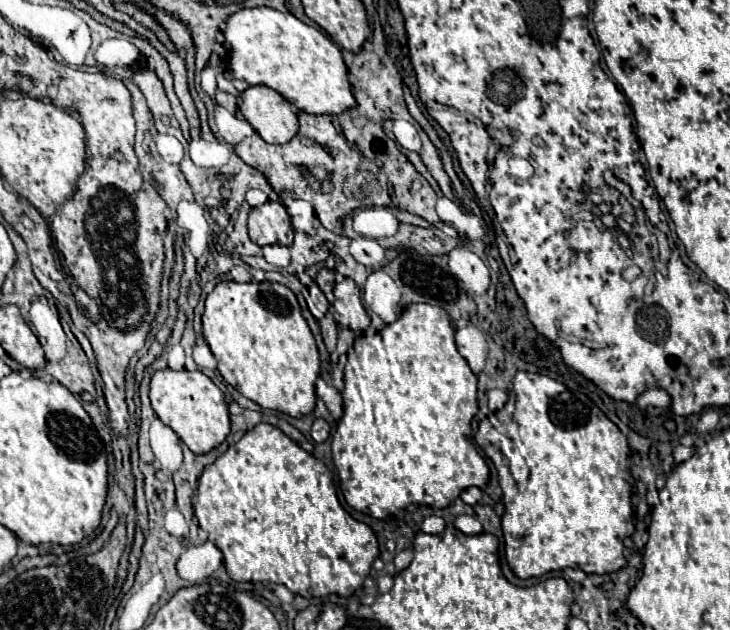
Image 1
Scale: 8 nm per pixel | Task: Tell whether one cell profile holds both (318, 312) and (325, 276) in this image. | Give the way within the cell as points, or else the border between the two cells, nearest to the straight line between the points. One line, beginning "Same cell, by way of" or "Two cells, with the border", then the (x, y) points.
Two cells, with the border (315, 281), (320, 287), (320, 289), (323, 291), (331, 305)

